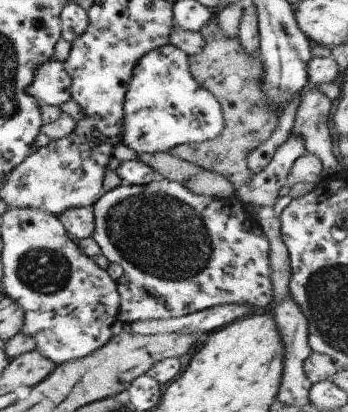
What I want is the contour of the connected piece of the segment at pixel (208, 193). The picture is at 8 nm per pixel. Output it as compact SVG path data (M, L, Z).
M171 152L139 153L138 158L152 167L161 178L184 185L191 193L205 197L229 199L235 195L231 182L222 175L204 170L198 165L179 159Z

